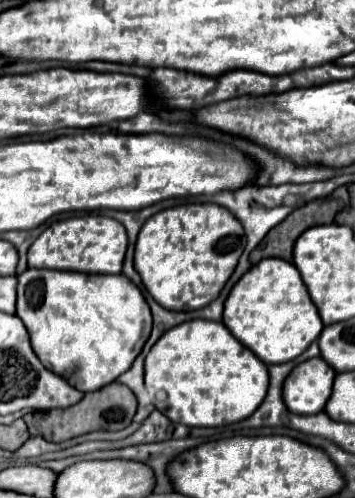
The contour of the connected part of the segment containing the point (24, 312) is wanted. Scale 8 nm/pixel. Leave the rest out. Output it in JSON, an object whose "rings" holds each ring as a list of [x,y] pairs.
{"rings":[[[26,269],[22,275],[18,275],[16,315],[26,325],[32,349],[46,365],[46,369],[68,377],[70,385],[84,393],[98,391],[104,385],[116,381],[122,373],[126,373],[152,331],[152,315],[142,291],[122,273],[86,275],[76,271]]]}

